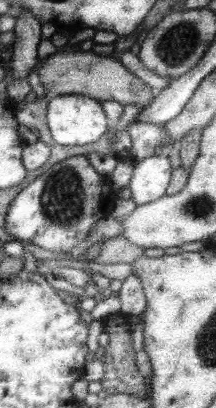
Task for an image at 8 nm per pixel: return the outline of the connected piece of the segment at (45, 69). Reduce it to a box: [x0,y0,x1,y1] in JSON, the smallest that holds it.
[37,48,155,106]

